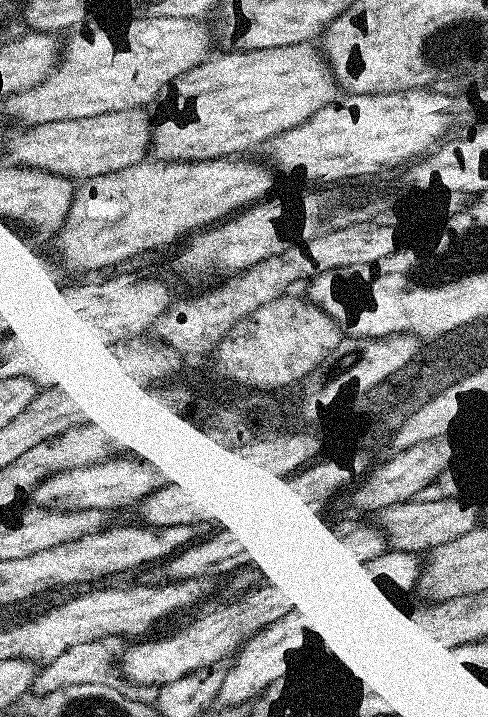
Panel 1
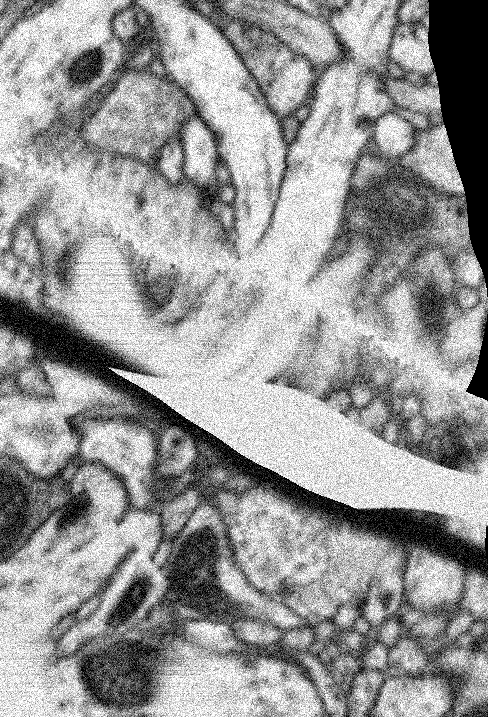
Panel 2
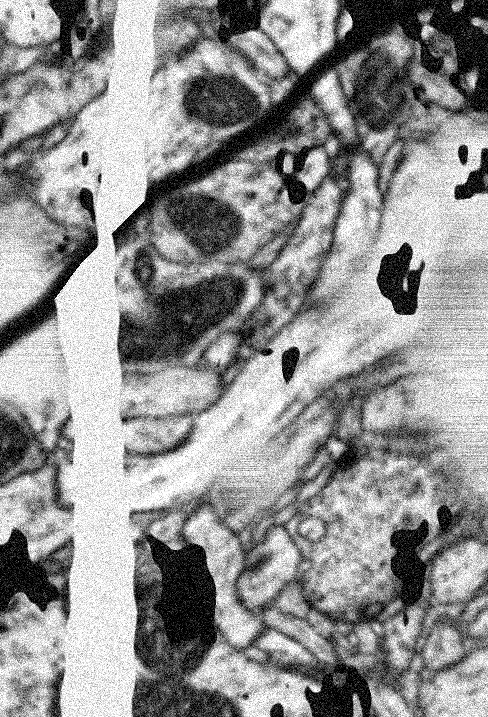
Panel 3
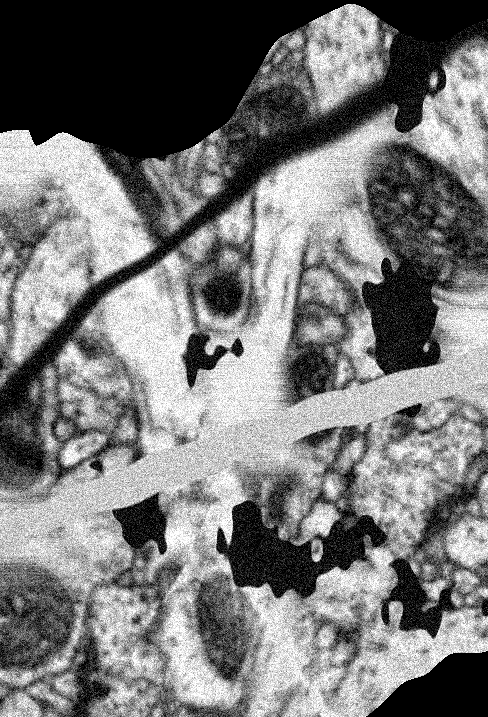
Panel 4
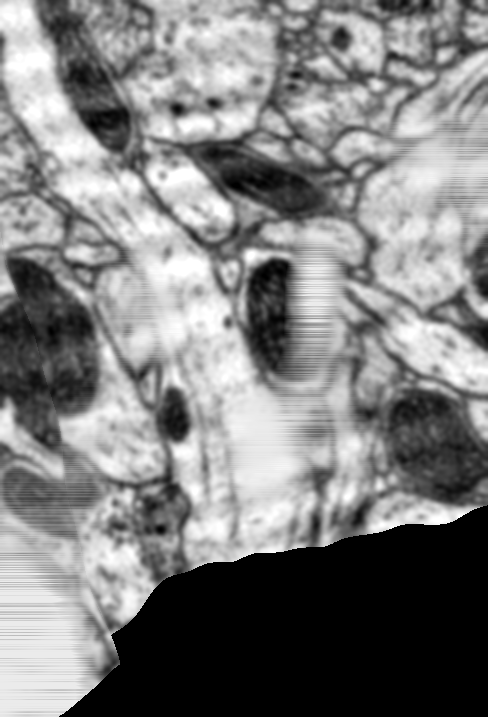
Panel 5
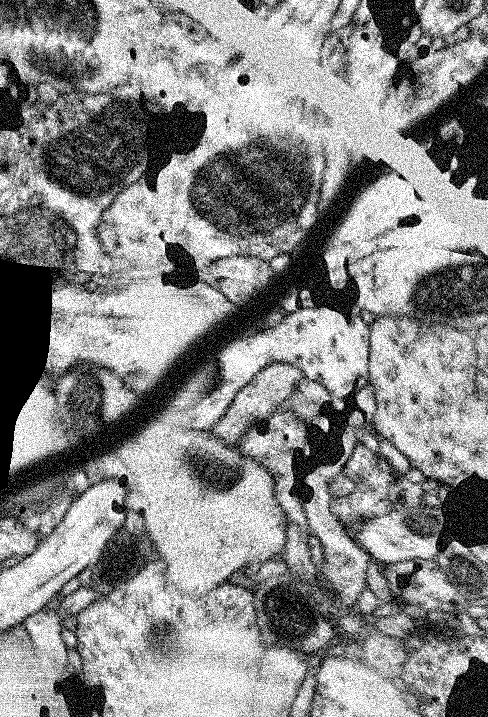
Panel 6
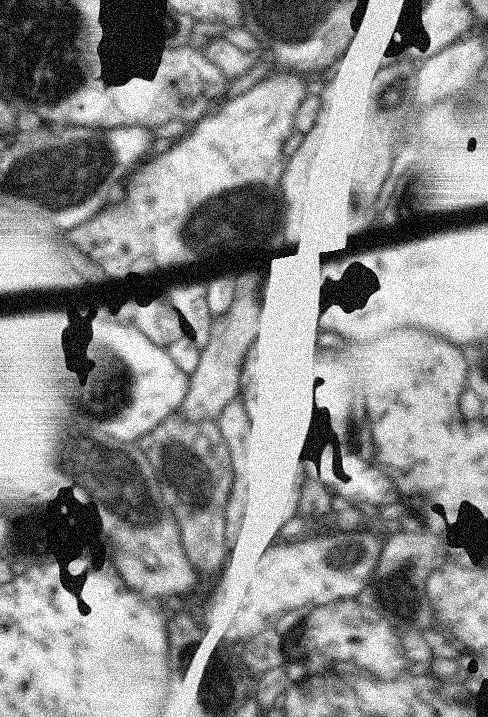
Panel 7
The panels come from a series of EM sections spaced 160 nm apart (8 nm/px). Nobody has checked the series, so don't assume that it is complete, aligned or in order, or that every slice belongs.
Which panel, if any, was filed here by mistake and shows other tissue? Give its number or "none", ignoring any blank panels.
1

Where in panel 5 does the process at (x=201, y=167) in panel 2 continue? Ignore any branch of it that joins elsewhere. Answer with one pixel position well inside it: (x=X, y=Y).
(x=76, y=253)

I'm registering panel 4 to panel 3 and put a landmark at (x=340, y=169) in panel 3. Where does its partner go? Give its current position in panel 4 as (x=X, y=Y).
(x=88, y=522)

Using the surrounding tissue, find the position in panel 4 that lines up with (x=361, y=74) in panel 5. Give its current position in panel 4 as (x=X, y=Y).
(x=432, y=498)

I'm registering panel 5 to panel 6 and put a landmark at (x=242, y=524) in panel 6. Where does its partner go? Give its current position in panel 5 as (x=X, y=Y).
(x=410, y=212)

